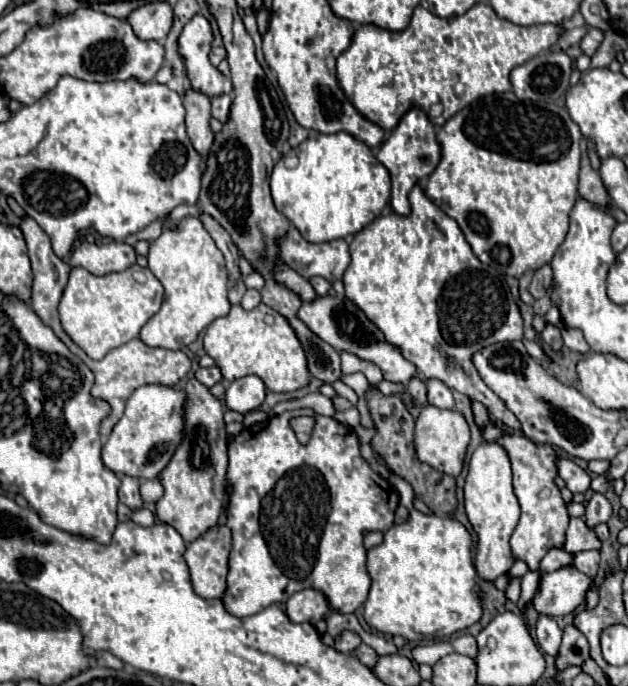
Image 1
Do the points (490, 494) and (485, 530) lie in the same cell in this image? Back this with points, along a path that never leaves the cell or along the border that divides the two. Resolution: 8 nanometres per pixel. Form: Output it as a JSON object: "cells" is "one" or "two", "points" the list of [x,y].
{"cells":"one","points":[[493,514]]}

